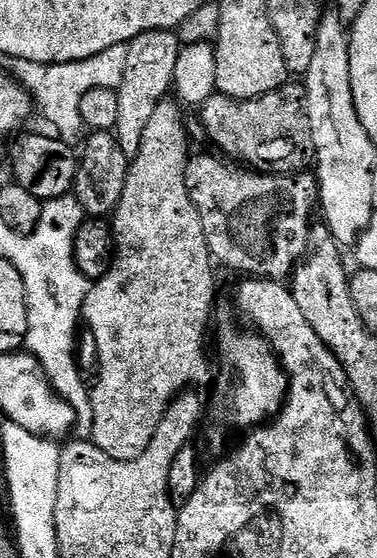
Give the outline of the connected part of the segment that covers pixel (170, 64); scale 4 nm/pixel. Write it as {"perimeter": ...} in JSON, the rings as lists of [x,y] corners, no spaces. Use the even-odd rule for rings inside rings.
{"perimeter":[[[172,29],[145,31],[127,45],[124,77],[121,86],[116,89],[117,126],[113,129],[113,135],[128,158],[139,152],[141,135],[146,123],[174,85],[177,58],[181,48],[178,33]]]}

